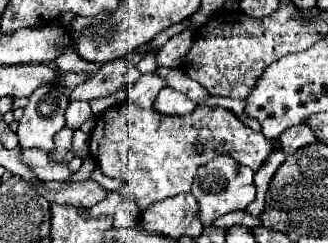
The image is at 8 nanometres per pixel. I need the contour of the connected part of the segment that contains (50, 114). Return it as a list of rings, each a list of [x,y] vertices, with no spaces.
[[[42,86],[24,108],[24,116],[18,126],[20,148],[38,148],[46,154],[54,152],[54,134],[64,128],[64,112],[68,98],[58,86]]]

